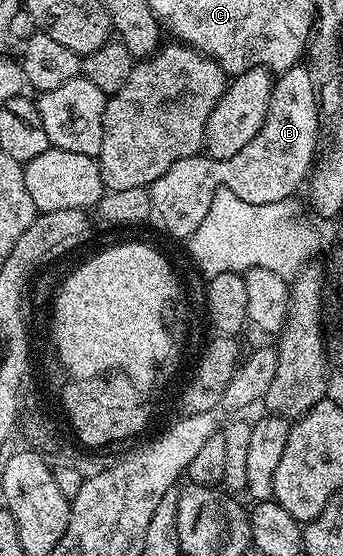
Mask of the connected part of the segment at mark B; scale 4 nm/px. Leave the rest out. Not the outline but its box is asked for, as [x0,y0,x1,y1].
[201,64,321,205]

